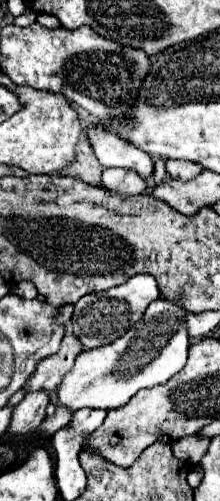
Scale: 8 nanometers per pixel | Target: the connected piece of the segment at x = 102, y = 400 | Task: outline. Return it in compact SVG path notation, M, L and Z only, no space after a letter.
M156 299L152 307L144 313L136 327L130 327L116 343L104 345L100 349L82 351L72 369L64 375L56 389L56 403L50 401L48 413L56 413L58 407L68 411L78 409L118 409L126 405L140 389L166 383L172 375L184 369L188 357L188 333L186 333L186 311L180 305L168 303L166 299Z

